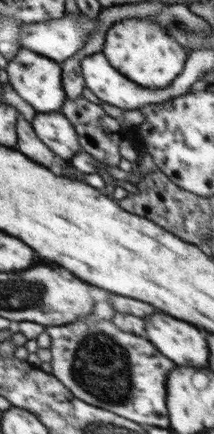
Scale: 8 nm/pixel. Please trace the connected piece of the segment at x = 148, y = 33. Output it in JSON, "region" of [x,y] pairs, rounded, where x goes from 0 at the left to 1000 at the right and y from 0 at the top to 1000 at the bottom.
{"region":[[[589,44],[570,53],[537,53],[500,69],[491,94],[472,122],[514,141],[514,150],[664,200],[794,200],[794,191],[850,168],[883,131],[874,113],[785,81],[785,67],[682,44]]]}

